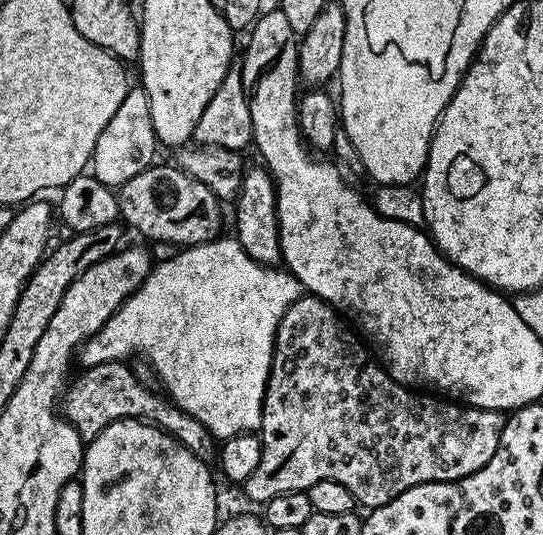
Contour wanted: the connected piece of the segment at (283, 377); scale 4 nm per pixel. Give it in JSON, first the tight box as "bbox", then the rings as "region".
{"bbox":[241,295,505,510],"region":[[[310,295],[299,297],[289,307],[289,311],[285,311],[275,332],[271,374],[267,380],[267,390],[263,400],[263,418],[258,427],[263,443],[261,463],[257,463],[257,471],[253,471],[253,475],[249,475],[249,479],[245,479],[241,483],[241,489],[249,500],[266,503],[278,493],[288,493],[298,489],[305,491],[309,487],[313,487],[313,483],[321,483],[321,479],[333,479],[337,483],[341,483],[341,487],[348,489],[360,506],[367,505],[366,508],[372,510],[397,499],[397,495],[409,491],[409,487],[417,487],[434,481],[456,481],[462,477],[473,475],[477,471],[481,471],[481,467],[485,467],[485,463],[489,463],[489,459],[493,459],[493,455],[497,451],[497,443],[501,443],[501,431],[505,420],[504,414],[500,410],[478,409],[475,405],[456,403],[454,400],[444,399],[442,396],[432,395],[427,391],[416,391],[405,385],[398,385],[387,374],[387,370],[383,368],[382,364],[372,356],[368,346],[354,332],[351,334],[343,324],[345,324],[344,318],[320,297]]]}

